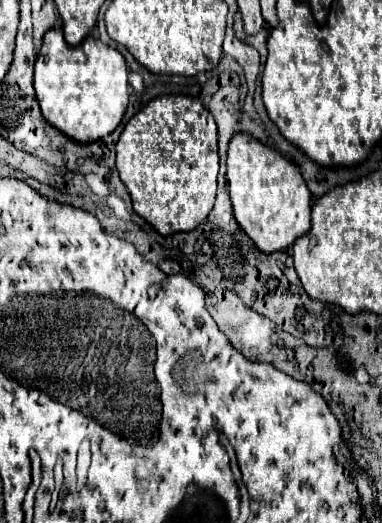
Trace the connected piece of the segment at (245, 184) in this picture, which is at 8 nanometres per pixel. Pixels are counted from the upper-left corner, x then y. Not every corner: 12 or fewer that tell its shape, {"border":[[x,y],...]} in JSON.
{"border":[[238,133],[228,191],[262,253],[311,229],[312,195],[294,163]]}

